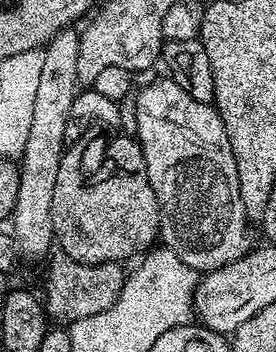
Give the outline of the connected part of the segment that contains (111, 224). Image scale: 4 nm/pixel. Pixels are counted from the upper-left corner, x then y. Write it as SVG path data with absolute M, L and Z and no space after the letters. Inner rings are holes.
M116 134L112 141L104 148L104 157L100 160L97 168L92 168L87 172L84 169L84 156L79 152L79 147L68 146L64 149L64 157L58 166L58 179L54 181L54 202L50 202L50 218L52 219L52 235L55 243L58 245L59 251L66 253L70 258L74 258L83 264L111 264L113 262L125 262L131 256L139 257L141 254L147 253L149 249L157 243L160 235L160 211L158 210L158 202L154 190L150 186L150 178L146 174L146 158L140 149L140 141L131 135Z

